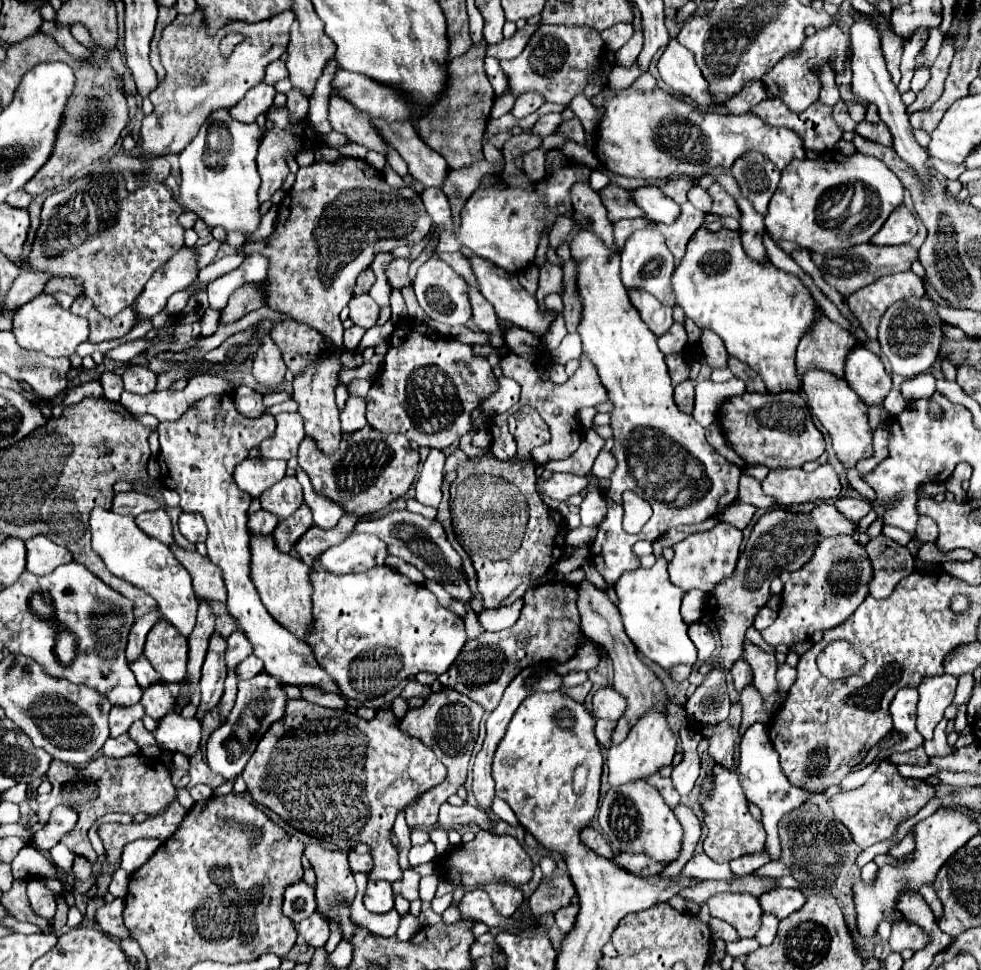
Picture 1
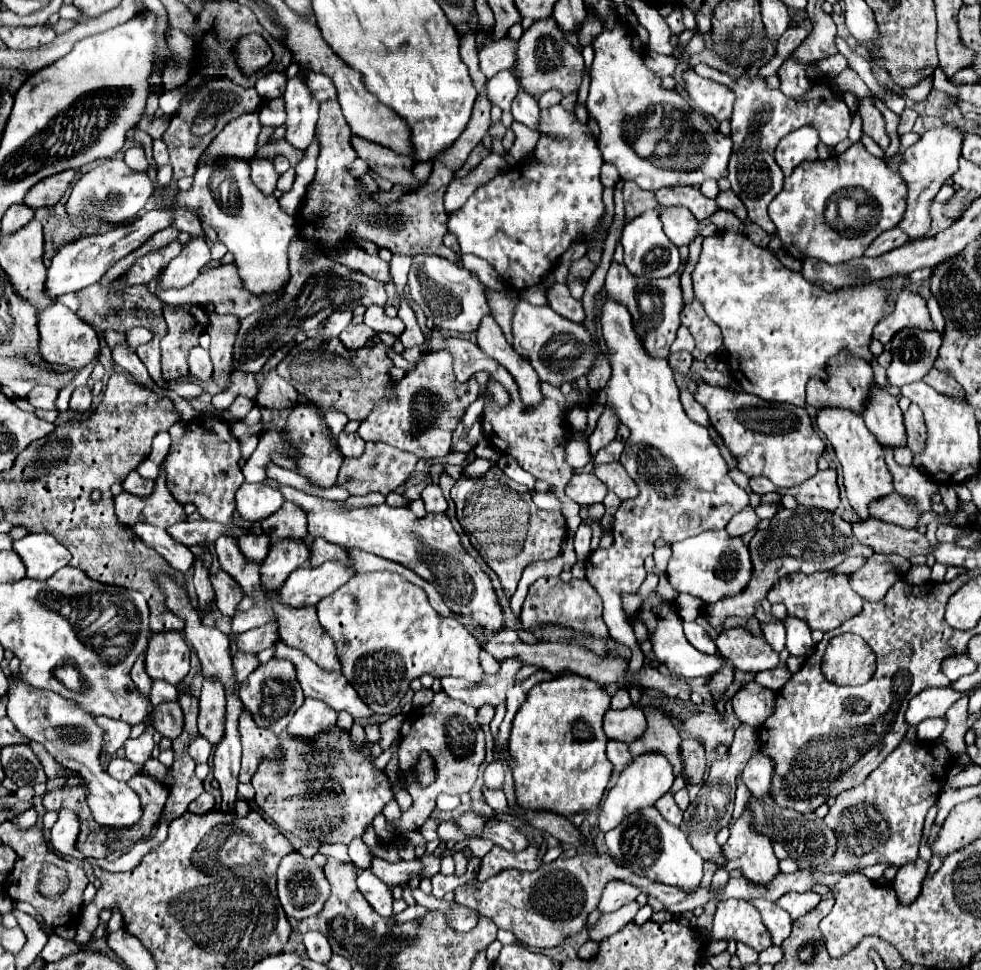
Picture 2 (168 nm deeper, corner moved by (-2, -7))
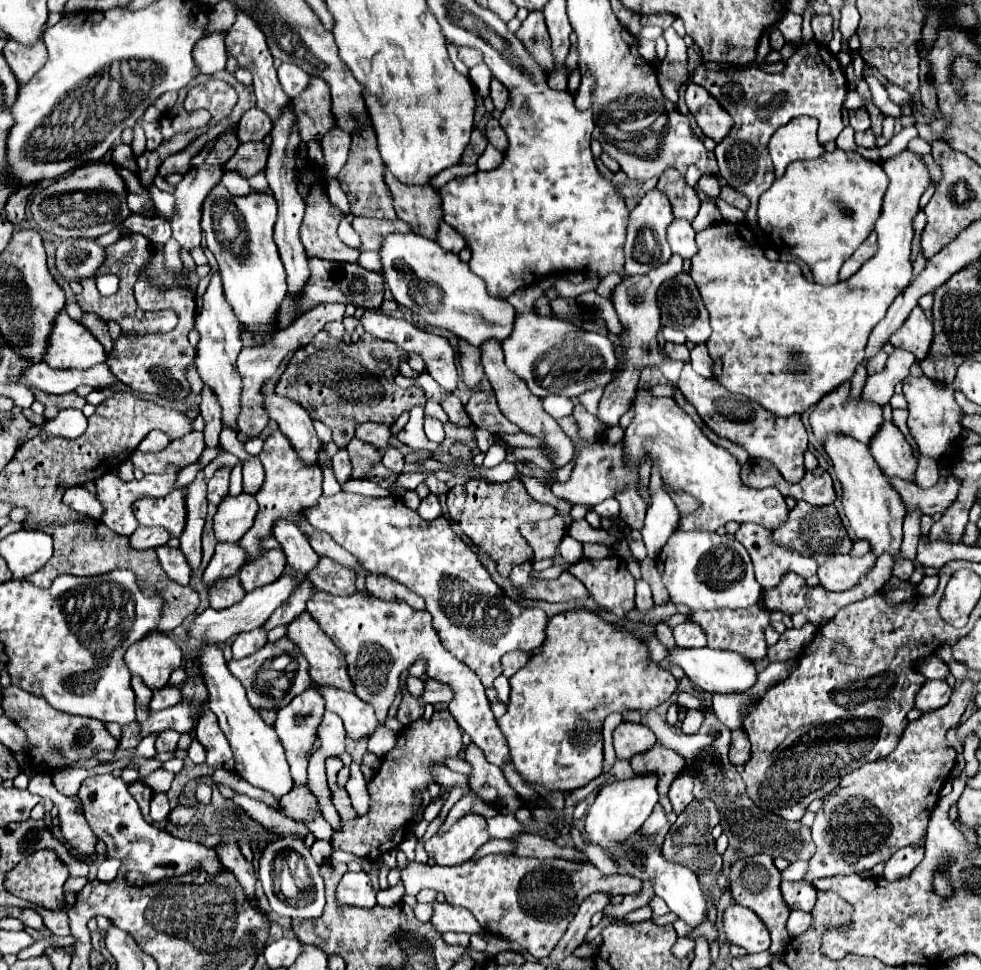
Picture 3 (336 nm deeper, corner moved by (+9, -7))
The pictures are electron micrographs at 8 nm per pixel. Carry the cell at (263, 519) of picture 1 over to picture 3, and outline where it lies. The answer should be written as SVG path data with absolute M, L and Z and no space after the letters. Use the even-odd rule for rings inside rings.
M218 543L210 565L204 571L204 581L212 585L216 579L232 577L246 563L246 551L238 543Z

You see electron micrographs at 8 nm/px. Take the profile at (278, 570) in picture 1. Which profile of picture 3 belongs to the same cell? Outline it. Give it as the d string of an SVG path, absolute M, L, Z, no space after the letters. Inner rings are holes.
M304 611L286 627L286 637L300 649L310 665L310 677L322 685L338 685L352 691L346 661L338 647L324 635L318 623Z

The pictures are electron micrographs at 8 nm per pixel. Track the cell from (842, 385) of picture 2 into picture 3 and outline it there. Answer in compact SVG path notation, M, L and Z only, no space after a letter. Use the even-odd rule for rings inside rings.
M850 381L842 383L840 387L836 387L834 391L830 391L828 395L824 395L824 397L816 403L816 407L812 409L810 427L812 427L812 431L814 431L814 435L816 435L816 439L818 439L820 443L824 441L824 437L826 437L828 433L842 433L842 435L850 435L850 437L854 437L854 439L858 439L858 441L862 441L862 443L868 443L868 441L874 437L876 429L884 423L884 419L882 419L882 409L880 409L876 403L868 401L868 399L852 397L852 395L850 395L850 387L852 387Z

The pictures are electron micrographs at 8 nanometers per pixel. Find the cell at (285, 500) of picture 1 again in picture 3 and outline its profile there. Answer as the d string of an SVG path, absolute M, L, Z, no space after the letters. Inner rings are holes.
M278 519L272 527L272 535L282 545L282 551L288 557L288 565L292 565L298 573L306 575L314 563L318 563L316 551L310 547L306 535L288 519Z

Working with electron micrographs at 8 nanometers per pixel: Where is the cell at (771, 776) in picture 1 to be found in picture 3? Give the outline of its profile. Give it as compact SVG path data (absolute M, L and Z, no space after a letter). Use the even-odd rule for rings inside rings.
M790 863L790 865L782 871L782 881L798 881L798 879L802 879L804 871L806 871L806 863L804 863L804 865Z

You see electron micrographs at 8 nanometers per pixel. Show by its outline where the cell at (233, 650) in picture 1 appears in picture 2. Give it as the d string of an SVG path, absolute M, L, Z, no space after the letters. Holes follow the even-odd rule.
M267 623L255 629L249 629L241 635L237 635L237 647L239 651L249 651L249 653L259 653L267 647L273 647L273 643L279 641L279 625Z

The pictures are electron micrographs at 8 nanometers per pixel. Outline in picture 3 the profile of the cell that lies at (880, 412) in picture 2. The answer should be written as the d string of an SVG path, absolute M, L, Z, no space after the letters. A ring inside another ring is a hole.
M884 423L874 439L870 439L870 451L886 475L914 481L916 459L904 433L894 423Z

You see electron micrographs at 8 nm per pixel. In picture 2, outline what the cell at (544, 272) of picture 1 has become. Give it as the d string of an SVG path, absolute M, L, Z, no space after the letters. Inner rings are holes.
M553 285L547 293L549 305L563 317L575 321L575 323L583 323L585 321L585 313L583 313L583 305L581 301L573 299L569 293L567 285Z

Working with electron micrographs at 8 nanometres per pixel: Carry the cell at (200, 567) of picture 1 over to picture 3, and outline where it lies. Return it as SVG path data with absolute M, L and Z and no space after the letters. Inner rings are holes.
M228 577L228 579L218 579L210 589L208 589L208 601L212 609L226 609L234 603L238 603L246 595L238 583L238 577Z

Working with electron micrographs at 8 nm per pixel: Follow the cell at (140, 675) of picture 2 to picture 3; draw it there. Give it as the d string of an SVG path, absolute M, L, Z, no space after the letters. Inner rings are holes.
M132 675L132 689L136 693L136 717L138 721L142 721L148 715L148 703L152 691L142 683L142 679L138 679L138 675Z

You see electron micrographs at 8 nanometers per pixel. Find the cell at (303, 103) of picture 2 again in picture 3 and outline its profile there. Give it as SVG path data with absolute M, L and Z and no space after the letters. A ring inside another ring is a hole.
M286 105L282 115L274 121L270 135L272 135L272 145L270 145L270 157L266 163L266 179L268 179L268 185L270 185L274 199L278 203L278 221L274 227L274 239L276 239L282 263L286 267L288 293L296 297L296 295L300 295L302 287L306 285L306 281L310 277L310 269L308 269L306 251L304 251L302 241L298 237L298 229L302 225L302 217L306 211L306 201L300 195L298 183L296 183L296 161L298 161L298 149L300 149L300 135L298 135L298 125L296 125L296 119L294 119L290 105Z

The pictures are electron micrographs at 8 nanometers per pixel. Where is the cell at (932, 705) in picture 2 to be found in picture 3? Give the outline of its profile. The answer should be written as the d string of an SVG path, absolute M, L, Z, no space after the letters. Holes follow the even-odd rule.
M932 679L932 681L926 681L922 685L922 689L916 693L914 707L922 713L940 709L942 705L948 703L950 695L952 695L952 689L948 687L948 683L944 679Z

